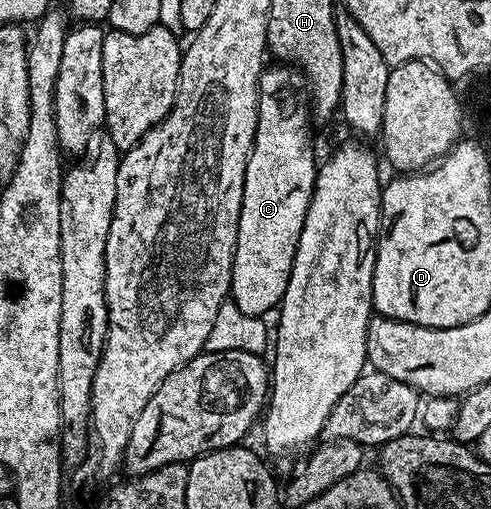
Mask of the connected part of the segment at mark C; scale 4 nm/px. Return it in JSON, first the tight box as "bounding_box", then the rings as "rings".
{"bounding_box":[229,66,318,317],"rings":[[[289,66],[266,67],[261,73],[261,81],[257,87],[257,129],[253,135],[253,149],[247,158],[247,170],[245,171],[245,181],[243,182],[243,202],[241,203],[241,213],[239,214],[239,226],[237,227],[237,245],[233,255],[233,273],[229,282],[231,300],[243,311],[244,314],[251,316],[264,317],[265,312],[272,308],[276,309],[280,305],[283,294],[287,290],[287,282],[291,278],[291,266],[295,262],[295,250],[299,246],[299,234],[303,230],[303,222],[307,218],[307,206],[313,193],[313,187],[317,181],[318,161],[315,159],[315,140],[309,137],[309,124],[311,125],[311,116],[307,111],[306,105],[297,101],[297,95],[302,95],[303,80],[292,67]]]}

